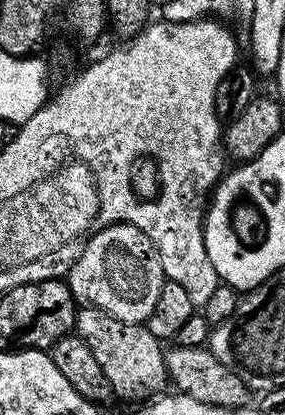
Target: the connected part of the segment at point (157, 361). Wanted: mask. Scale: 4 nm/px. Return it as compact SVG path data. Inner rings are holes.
M83 305L76 310L73 331L81 337L81 341L85 341L85 345L89 345L94 359L101 364L101 369L105 369L105 377L116 396L139 399L150 391L162 392L166 388L163 386L168 386L167 366L163 360L164 348L161 340L153 337L146 325L117 321L117 317L101 309Z

